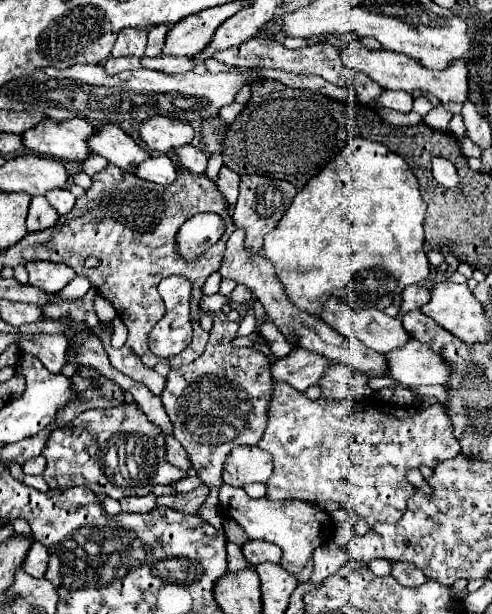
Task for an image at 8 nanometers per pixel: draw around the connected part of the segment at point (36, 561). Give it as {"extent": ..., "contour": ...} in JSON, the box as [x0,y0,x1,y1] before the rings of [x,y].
{"extent":[23,542,49,578],"contour":[[[33,542],[25,560],[23,560],[23,570],[27,574],[31,574],[33,578],[43,578],[43,574],[47,570],[47,560],[49,560],[47,548],[39,542]]]}

